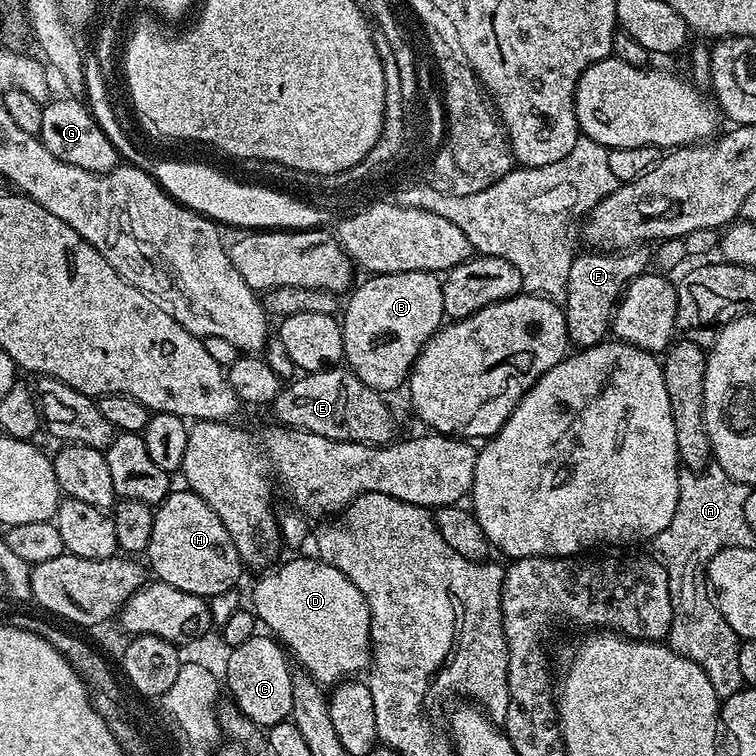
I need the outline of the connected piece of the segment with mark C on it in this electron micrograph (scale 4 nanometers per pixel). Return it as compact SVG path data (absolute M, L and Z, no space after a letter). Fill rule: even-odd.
M257 634L250 638L250 642L242 642L242 646L231 649L227 655L228 665L224 668L223 679L226 692L232 695L229 696L231 703L246 714L250 722L259 724L264 730L289 719L292 714L292 672L284 661L285 649L271 635Z

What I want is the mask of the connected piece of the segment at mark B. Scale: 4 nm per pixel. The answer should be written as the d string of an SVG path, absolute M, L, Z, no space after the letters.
M395 272L381 276L372 274L367 279L365 284L357 283L351 289L347 297L348 305L345 308L343 305L342 308L344 360L354 375L366 382L366 386L378 393L389 394L388 392L394 391L399 384L401 387L407 381L416 357L445 323L442 280L435 272Z

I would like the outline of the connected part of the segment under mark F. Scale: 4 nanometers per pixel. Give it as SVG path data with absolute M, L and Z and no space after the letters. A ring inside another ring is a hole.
M637 246L627 250L584 250L588 252L573 255L562 307L568 339L577 349L593 348L609 339L612 313L628 289L628 283L649 271L650 252L646 249Z

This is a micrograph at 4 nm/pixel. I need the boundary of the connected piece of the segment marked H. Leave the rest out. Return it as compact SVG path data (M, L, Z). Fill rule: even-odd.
M190 490L184 492L169 491L168 497L154 511L154 530L150 534L150 546L146 553L147 567L161 584L169 584L178 590L186 590L186 594L194 594L211 598L214 594L233 591L240 580L242 561L238 554L238 546L234 546L234 538L226 534L226 526L222 526L222 518L198 498Z

